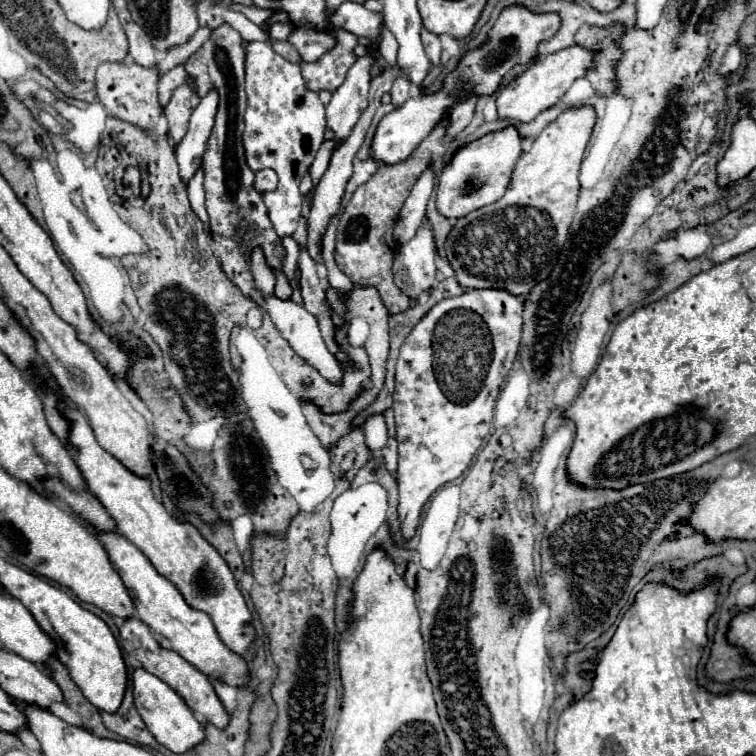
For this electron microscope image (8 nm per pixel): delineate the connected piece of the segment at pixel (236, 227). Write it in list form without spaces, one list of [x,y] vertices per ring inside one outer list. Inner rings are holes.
[[[222,23],[220,27],[212,29],[210,39],[194,53],[190,55],[190,59],[184,63],[186,73],[192,75],[192,79],[196,79],[196,93],[202,97],[206,95],[210,89],[218,89],[220,93],[220,105],[218,105],[218,115],[216,115],[216,123],[212,129],[212,135],[206,143],[206,153],[204,153],[204,189],[206,189],[206,211],[208,211],[208,225],[210,225],[210,233],[216,245],[216,251],[220,255],[222,261],[222,271],[226,273],[226,277],[230,281],[234,281],[240,291],[246,297],[252,297],[256,303],[262,303],[262,295],[254,289],[252,283],[252,273],[248,267],[248,253],[252,247],[260,245],[264,249],[266,261],[268,265],[272,265],[276,269],[276,295],[282,299],[288,299],[292,295],[292,289],[288,285],[288,279],[282,275],[280,265],[282,265],[282,257],[284,257],[284,249],[280,245],[280,237],[274,233],[272,223],[268,219],[268,211],[266,205],[262,201],[262,195],[254,189],[254,171],[248,167],[246,159],[244,159],[244,145],[242,145],[242,133],[244,133],[244,111],[246,111],[246,95],[244,95],[244,49],[242,49],[242,37],[236,29],[232,29],[228,23]]]

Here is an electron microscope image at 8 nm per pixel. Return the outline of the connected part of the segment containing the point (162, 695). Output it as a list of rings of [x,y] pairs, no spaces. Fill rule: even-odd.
[[[136,669],[132,673],[132,685],[134,685],[136,709],[140,711],[140,717],[144,719],[148,731],[152,731],[154,739],[160,745],[164,745],[172,753],[186,753],[204,741],[204,727],[196,721],[190,707],[170,685],[166,685],[162,679],[144,669]]]

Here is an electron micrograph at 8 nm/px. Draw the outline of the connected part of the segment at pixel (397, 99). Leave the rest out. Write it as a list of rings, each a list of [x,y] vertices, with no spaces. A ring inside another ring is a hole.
[[[400,75],[400,77],[394,81],[390,95],[392,95],[392,103],[394,103],[396,107],[400,107],[400,105],[410,97],[410,83],[408,83],[408,79],[404,79],[404,75]]]

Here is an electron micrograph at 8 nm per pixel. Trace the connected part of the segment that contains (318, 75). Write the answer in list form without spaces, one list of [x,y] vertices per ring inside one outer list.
[[[344,29],[332,31],[332,35],[338,41],[334,49],[324,53],[316,63],[302,63],[302,75],[306,79],[308,89],[312,91],[322,91],[322,89],[330,93],[336,91],[342,85],[346,71],[356,61],[356,55],[352,53],[352,49],[356,47],[358,37]]]

